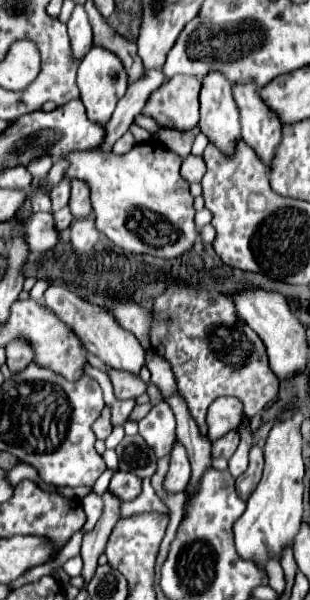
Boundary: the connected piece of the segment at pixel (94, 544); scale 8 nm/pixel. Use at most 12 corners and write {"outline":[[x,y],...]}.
{"outline":[[104,493],[104,513],[82,541],[82,577],[96,571],[106,541],[118,521],[120,501]]}

